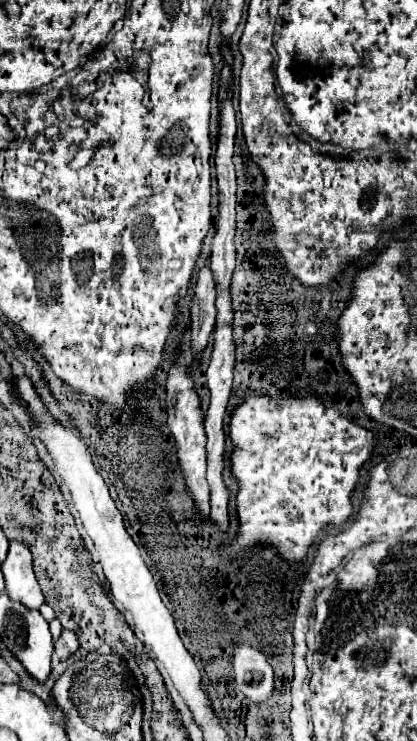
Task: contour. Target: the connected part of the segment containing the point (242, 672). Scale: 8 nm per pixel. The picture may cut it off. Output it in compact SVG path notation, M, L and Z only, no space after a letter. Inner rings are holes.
M238 643L230 663L234 669L234 685L238 691L242 691L256 703L266 701L272 695L274 671L260 651Z

